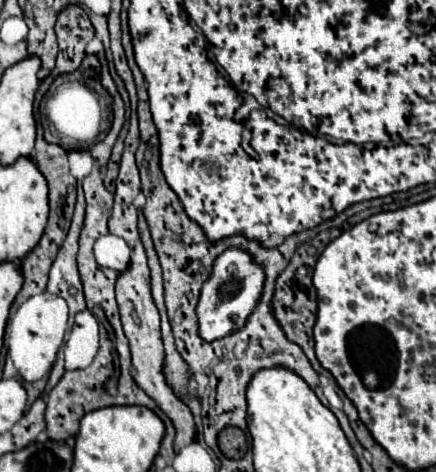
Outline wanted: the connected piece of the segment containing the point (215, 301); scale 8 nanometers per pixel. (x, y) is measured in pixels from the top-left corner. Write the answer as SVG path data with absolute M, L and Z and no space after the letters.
M226 249L222 255L218 255L212 265L210 277L204 281L200 289L200 299L196 307L198 335L206 343L212 343L216 339L232 335L234 331L240 331L262 297L264 281L266 281L266 273L262 265L254 263L254 259L246 251Z

